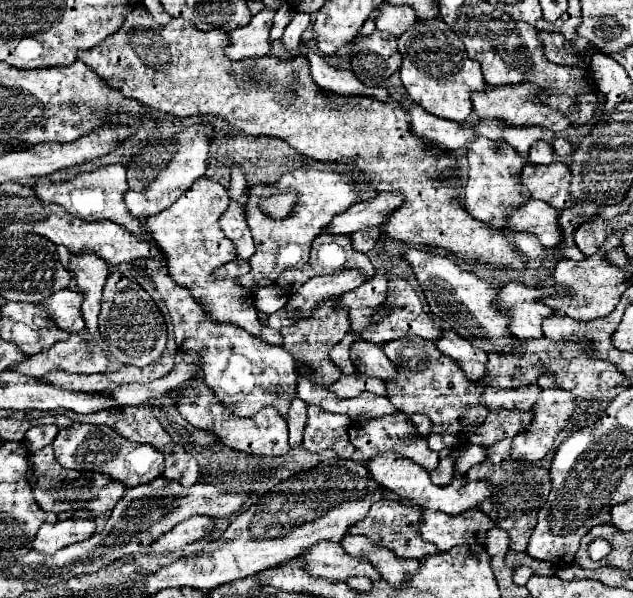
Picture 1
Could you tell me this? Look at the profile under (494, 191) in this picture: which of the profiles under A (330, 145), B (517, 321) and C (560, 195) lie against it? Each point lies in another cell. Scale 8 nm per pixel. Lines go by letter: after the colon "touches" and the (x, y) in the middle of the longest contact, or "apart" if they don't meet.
A: touches (482, 221)
B: apart
C: touches (522, 182)

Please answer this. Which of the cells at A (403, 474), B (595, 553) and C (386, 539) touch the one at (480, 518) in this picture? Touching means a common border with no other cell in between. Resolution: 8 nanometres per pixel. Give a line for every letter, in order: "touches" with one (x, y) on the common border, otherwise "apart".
A: touches (447, 512)
B: apart
C: touches (420, 533)

